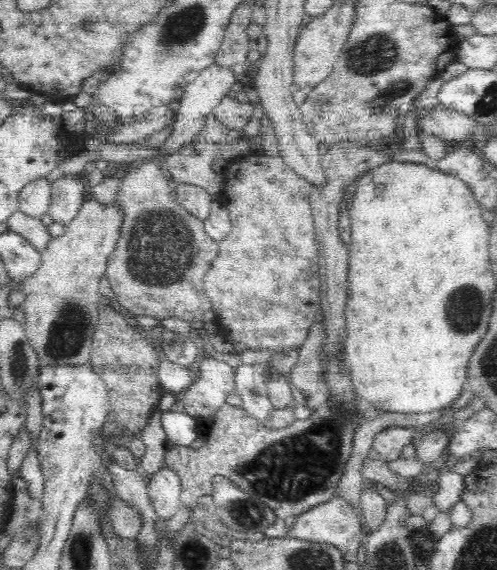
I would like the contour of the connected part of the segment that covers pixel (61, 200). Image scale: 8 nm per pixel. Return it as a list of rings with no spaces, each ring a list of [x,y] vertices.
[[[63,175],[51,185],[49,215],[59,223],[66,224],[74,220],[87,199],[87,194],[84,194],[84,184],[80,182],[79,175]]]

